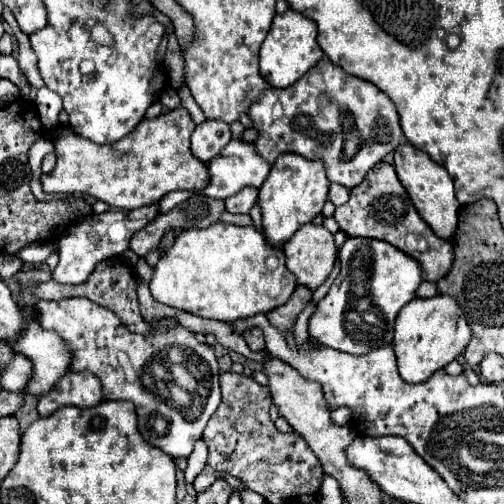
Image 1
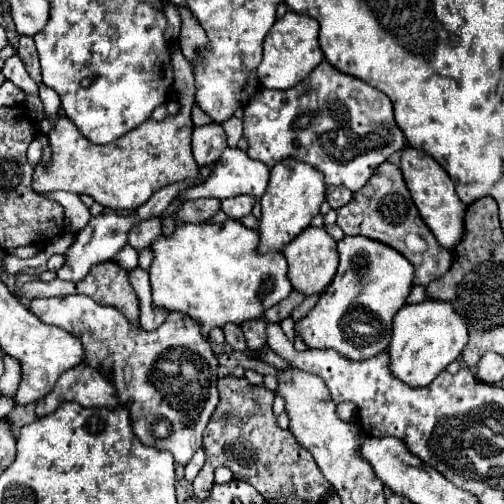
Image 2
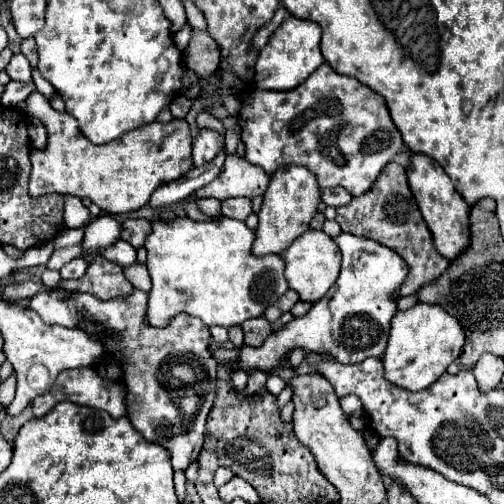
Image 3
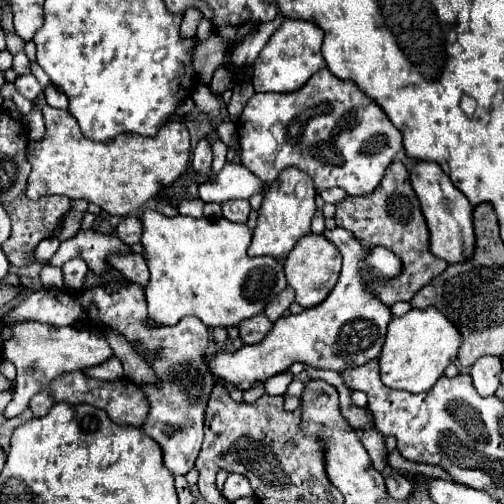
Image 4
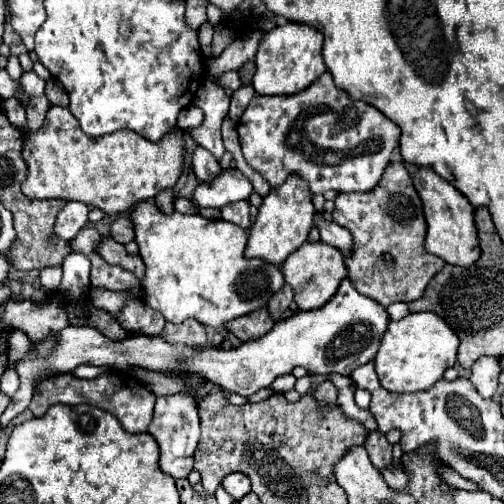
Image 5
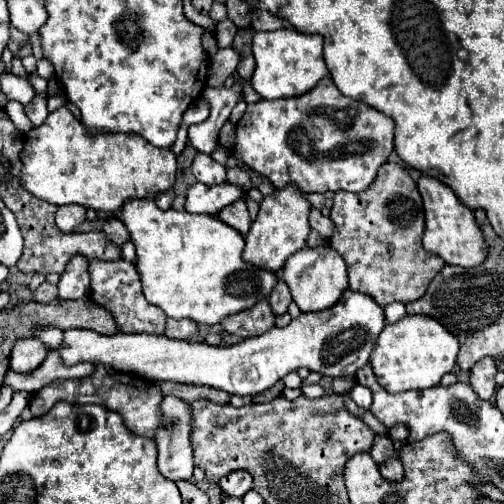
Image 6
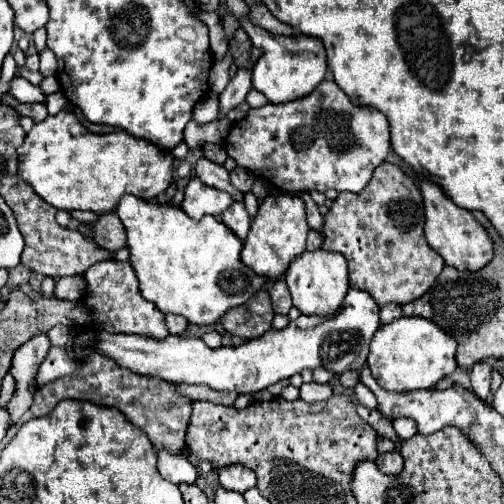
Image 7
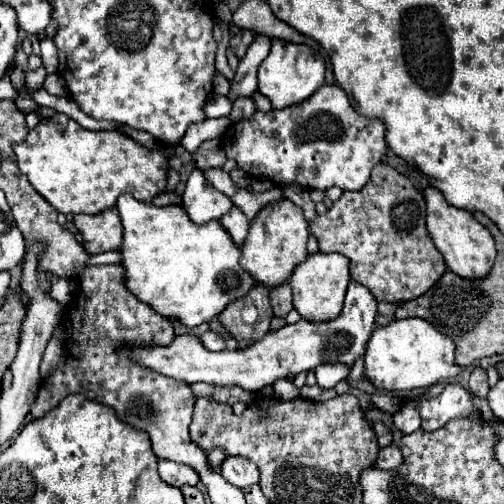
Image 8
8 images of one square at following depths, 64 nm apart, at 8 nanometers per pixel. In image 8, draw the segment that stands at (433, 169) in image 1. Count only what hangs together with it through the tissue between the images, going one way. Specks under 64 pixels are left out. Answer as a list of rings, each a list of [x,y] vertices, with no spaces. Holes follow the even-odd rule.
[[[426,188],[424,198],[428,204],[428,218],[426,218],[428,232],[430,232],[436,248],[442,252],[446,266],[462,278],[470,278],[470,280],[486,278],[490,274],[494,258],[496,258],[494,238],[488,232],[488,228],[484,228],[478,220],[474,220],[474,216],[468,210],[460,210],[460,208],[454,208],[452,204],[448,204],[436,188]]]

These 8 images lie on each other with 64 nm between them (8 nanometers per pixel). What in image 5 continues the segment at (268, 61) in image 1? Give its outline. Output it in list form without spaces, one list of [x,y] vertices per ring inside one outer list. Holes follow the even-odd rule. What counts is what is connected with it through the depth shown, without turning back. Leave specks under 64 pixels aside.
[[[294,22],[276,26],[268,34],[264,34],[254,59],[256,73],[252,79],[252,86],[256,94],[290,96],[306,90],[318,76],[326,72],[326,64],[322,60],[322,42],[324,42],[324,36],[318,30],[312,30],[306,24],[294,24]]]

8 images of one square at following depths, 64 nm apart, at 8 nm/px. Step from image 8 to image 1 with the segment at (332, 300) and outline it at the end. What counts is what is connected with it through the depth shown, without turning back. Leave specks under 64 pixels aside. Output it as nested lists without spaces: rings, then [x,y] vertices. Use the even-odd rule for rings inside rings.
[[[316,224],[302,226],[286,244],[286,268],[296,276],[298,286],[316,290],[332,272],[336,262],[334,236]]]

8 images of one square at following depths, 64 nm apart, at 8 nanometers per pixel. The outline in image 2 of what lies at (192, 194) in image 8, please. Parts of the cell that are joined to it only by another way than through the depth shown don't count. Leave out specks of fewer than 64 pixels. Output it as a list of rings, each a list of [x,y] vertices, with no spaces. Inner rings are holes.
[[[226,148],[216,162],[216,172],[212,172],[212,180],[200,184],[200,188],[192,188],[192,192],[184,192],[184,200],[190,198],[232,198],[240,194],[250,194],[256,200],[264,194],[270,178],[270,170],[260,162],[252,162],[246,152],[238,148]]]

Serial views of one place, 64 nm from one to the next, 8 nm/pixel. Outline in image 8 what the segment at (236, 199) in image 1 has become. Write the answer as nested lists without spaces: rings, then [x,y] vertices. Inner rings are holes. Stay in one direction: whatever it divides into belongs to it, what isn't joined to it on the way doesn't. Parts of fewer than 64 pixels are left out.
[[[232,208],[228,214],[224,214],[224,216],[220,218],[220,224],[222,224],[222,228],[226,228],[226,232],[232,236],[232,242],[234,242],[236,246],[242,246],[246,234],[248,234],[248,220],[246,220],[246,216],[244,216],[240,210]]]

